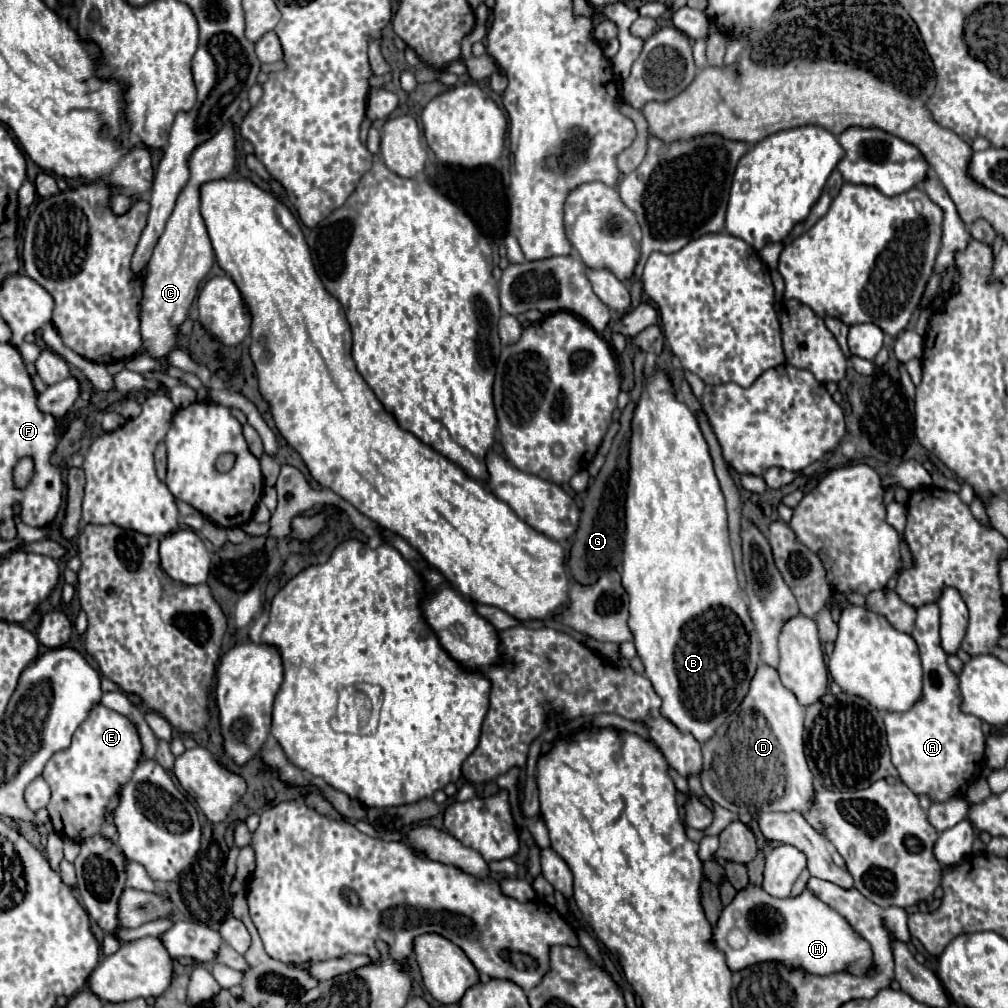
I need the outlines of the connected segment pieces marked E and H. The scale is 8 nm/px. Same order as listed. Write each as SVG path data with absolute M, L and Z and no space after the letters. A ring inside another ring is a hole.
M96 705L72 735L70 747L54 753L42 771L44 781L52 789L46 809L54 831L76 843L94 835L102 835L106 841L116 843L118 831L112 813L108 811L108 803L132 779L140 755L142 743L134 723L122 713Z
M748 883L744 889L736 891L736 897L722 909L720 919L712 929L712 943L726 955L726 963L732 971L768 961L782 963L788 969L802 969L812 975L832 975L840 971L868 975L876 971L870 943L808 887L796 897L778 899L768 895L762 887ZM734 929L746 939L740 949L734 949L728 939Z

